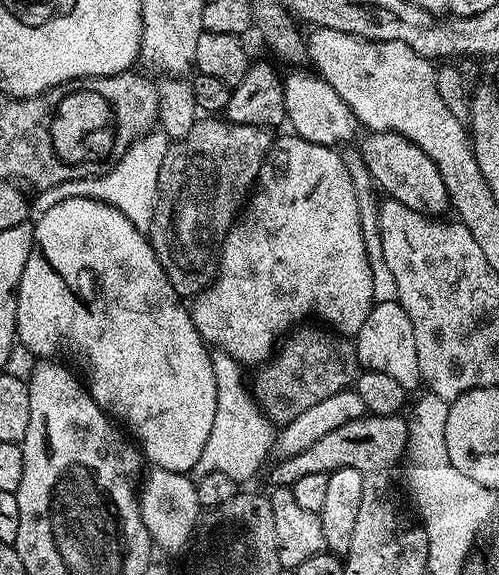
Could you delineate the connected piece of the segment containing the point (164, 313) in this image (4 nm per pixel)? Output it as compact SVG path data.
M67 198L54 204L50 208L50 212L39 215L35 221L34 244L30 252L30 260L26 260L26 272L22 272L22 280L18 284L16 336L19 345L21 347L24 345L30 353L37 354L35 357L40 360L69 358L69 360L64 360L69 363L77 362L84 369L82 378L90 396L117 423L123 424L125 427L128 425L132 429L133 435L131 434L131 437L138 443L143 457L147 461L149 458L155 469L169 470L179 474L195 471L198 456L202 456L202 448L206 448L206 439L210 436L210 428L214 428L214 412L218 408L218 384L214 384L212 355L208 343L194 328L189 307L185 305L180 295L174 292L145 231L134 228L134 224L130 224L130 220L126 220L126 216L122 216L122 212L118 212L105 202L99 202L96 198Z

